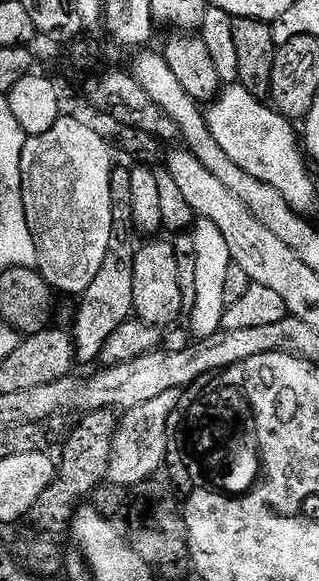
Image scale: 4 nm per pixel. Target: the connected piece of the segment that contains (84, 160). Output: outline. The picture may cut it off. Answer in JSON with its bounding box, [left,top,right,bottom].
[21,116,114,295]

